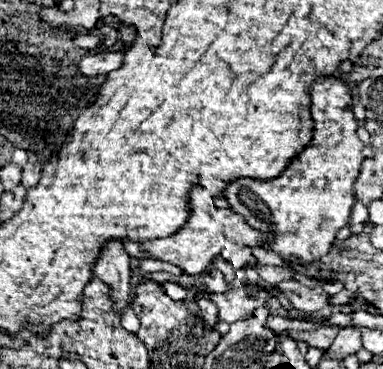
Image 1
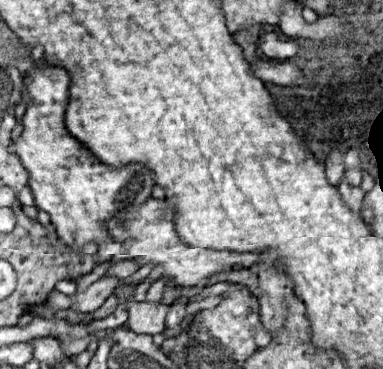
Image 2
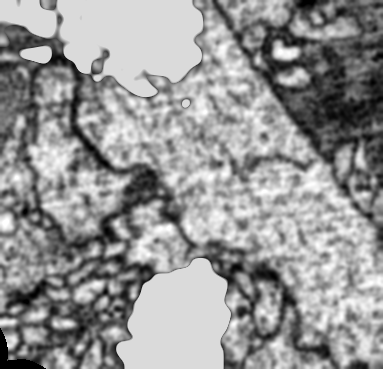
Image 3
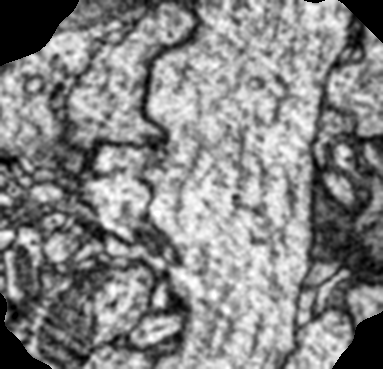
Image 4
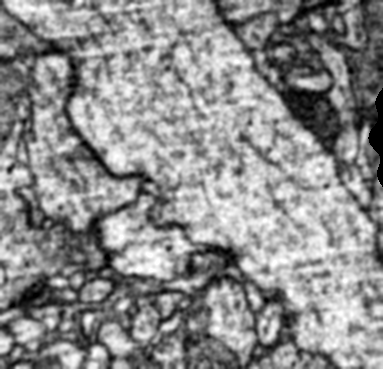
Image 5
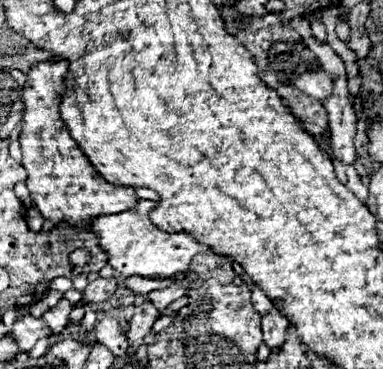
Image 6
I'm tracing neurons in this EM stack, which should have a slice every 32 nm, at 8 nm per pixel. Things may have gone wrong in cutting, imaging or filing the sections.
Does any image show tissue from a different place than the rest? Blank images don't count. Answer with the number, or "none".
none

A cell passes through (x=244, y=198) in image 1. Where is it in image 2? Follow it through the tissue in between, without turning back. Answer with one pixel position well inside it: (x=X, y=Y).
(x=80, y=193)

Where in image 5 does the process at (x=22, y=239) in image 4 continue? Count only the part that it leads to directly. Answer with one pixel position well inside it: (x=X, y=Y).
(x=128, y=357)

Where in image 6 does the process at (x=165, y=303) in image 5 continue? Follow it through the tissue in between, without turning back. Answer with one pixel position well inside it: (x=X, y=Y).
(x=166, y=297)

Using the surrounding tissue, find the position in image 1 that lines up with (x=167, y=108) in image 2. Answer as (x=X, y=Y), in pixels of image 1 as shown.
(x=209, y=125)

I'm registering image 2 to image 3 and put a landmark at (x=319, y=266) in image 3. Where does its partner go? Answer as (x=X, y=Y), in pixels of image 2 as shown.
(x=327, y=266)

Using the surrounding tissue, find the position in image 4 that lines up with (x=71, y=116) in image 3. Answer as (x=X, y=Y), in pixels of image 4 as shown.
(x=158, y=55)

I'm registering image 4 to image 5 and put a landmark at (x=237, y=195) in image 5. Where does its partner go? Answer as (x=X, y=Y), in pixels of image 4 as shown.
(x=220, y=219)

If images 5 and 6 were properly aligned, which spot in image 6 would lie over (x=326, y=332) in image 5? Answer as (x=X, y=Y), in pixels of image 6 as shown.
(x=331, y=331)

